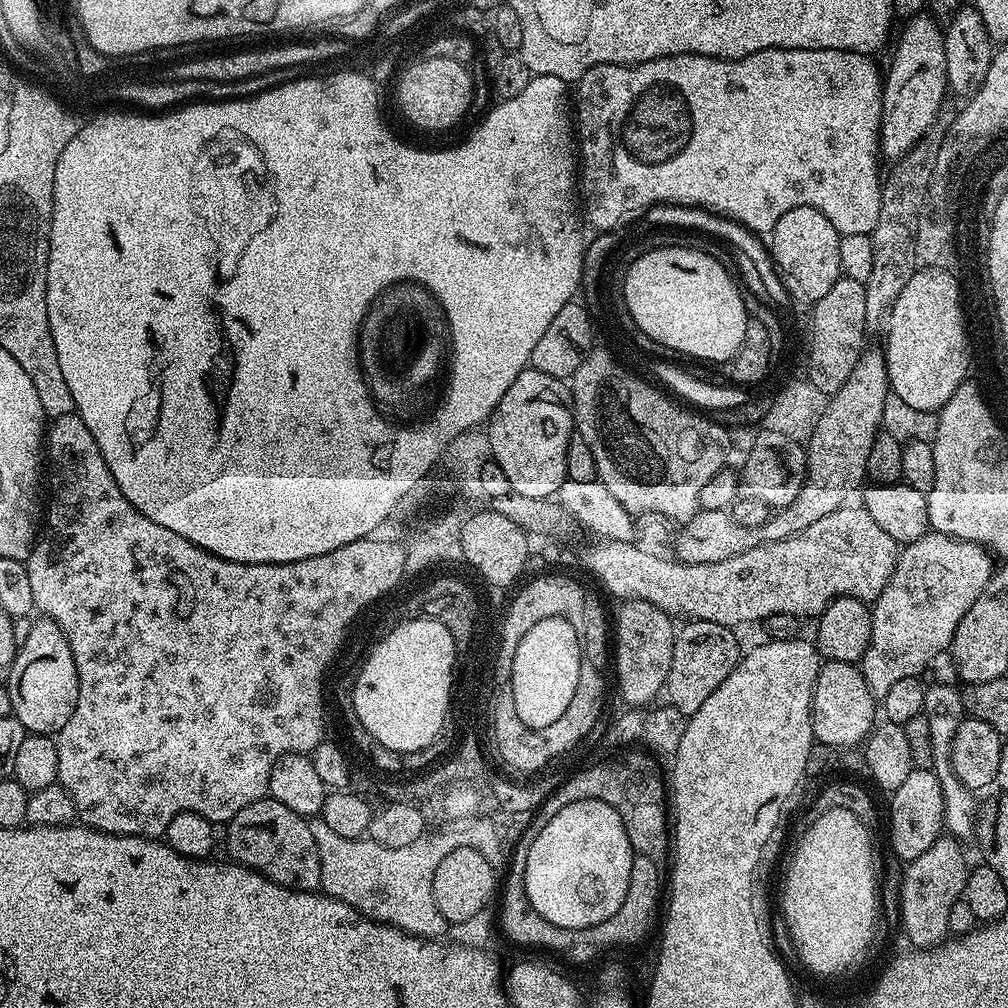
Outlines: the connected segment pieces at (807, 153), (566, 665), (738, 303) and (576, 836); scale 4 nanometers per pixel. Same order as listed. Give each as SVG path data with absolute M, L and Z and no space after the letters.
M767 48L761 52L755 52L746 57L745 60L716 60L712 56L663 56L654 58L650 62L641 64L599 64L586 74L582 74L574 88L574 128L578 133L578 192L582 197L582 212L596 230L620 230L623 224L636 220L640 212L655 209L657 204L685 205L693 208L711 210L723 217L728 217L737 224L744 225L755 234L771 233L773 226L786 214L786 210L794 210L798 206L810 206L826 218L830 218L830 226L838 230L841 236L846 234L871 234L874 230L874 222L878 222L878 210L880 209L880 190L882 187L882 157L880 154L880 115L882 114L882 102L884 101L884 85L882 83L882 72L876 69L876 64L871 55L862 52L847 52L846 50L802 50L801 48Z
M555 616L554 618L542 618L542 622L534 622L534 627L526 630L522 642L518 642L518 650L514 654L510 702L514 706L514 710L518 710L518 718L522 718L522 722L533 730L545 728L551 724L559 724L563 720L570 702L576 697L581 671L580 638L568 618Z
M655 248L642 254L622 277L625 305L633 322L648 339L672 352L693 356L696 360L720 360L727 362L742 346L742 334L746 334L749 318L742 306L741 285L735 284L733 273L727 272L706 251L694 248Z
M602 800L571 802L542 827L541 833L531 837L530 844L523 858L526 862L524 885L530 906L542 914L546 922L563 928L589 928L606 922L610 914L618 914L631 880L634 845L628 840L626 826L613 805Z

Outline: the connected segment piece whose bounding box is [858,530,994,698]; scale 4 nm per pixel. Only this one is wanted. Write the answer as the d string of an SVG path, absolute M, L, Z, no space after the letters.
M931 530L922 538L918 538L918 542L910 542L899 549L894 574L880 597L871 605L872 641L858 665L873 696L883 698L886 690L894 686L894 682L902 678L920 676L931 660L938 659L943 652L945 655L951 649L958 624L992 578L992 563L992 553L981 544L966 542Z

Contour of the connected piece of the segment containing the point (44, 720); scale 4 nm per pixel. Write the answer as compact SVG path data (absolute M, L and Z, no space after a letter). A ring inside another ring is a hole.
M47 618L33 619L30 635L26 638L26 642L18 646L16 660L9 672L6 687L12 703L12 715L18 718L18 722L22 722L22 726L30 734L55 737L56 733L62 730L62 726L70 722L70 714L74 714L74 706L78 702L78 670L74 666L70 642L66 642L66 634L62 634L58 622Z

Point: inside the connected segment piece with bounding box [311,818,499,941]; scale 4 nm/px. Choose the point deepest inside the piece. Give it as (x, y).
(395, 886)

